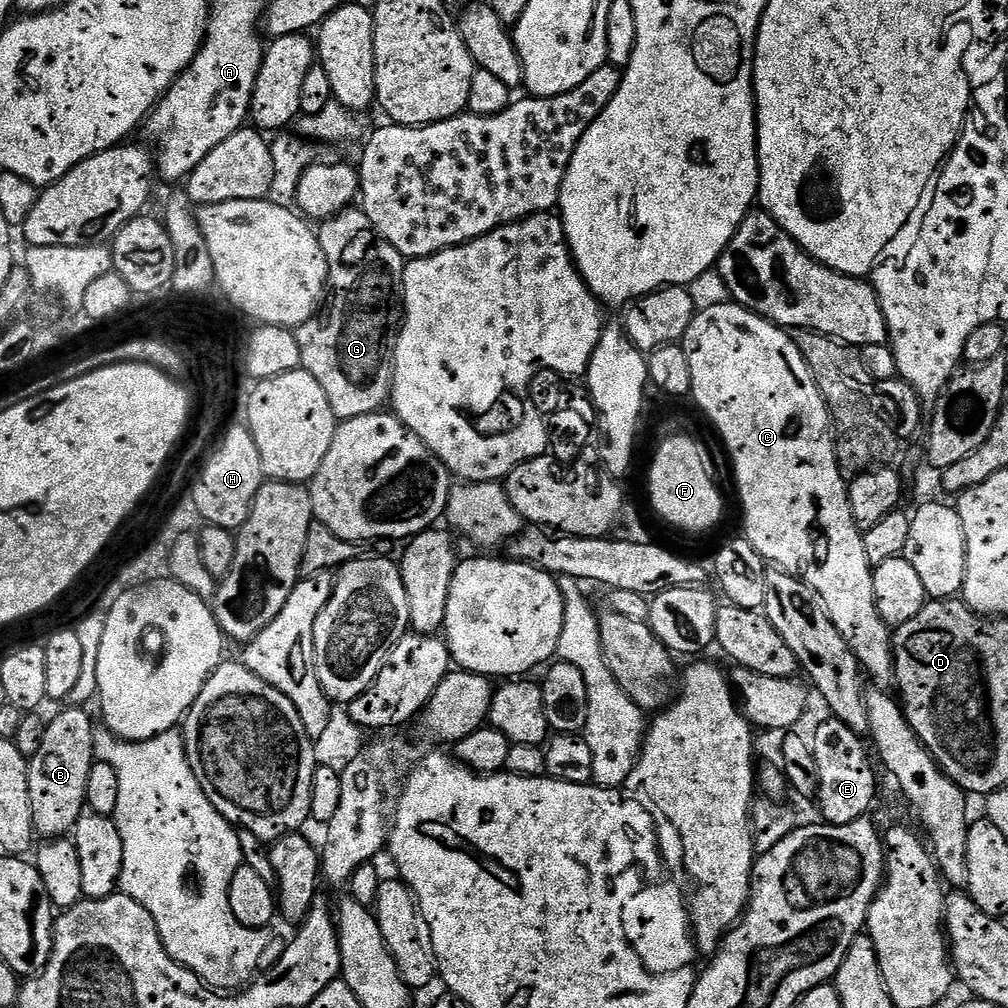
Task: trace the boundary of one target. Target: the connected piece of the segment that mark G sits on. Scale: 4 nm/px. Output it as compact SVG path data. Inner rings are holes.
M356 206L349 208L347 212L339 212L337 216L332 216L323 221L319 225L318 235L328 263L328 282L332 305L328 309L325 307L319 314L311 316L306 323L295 329L296 341L300 347L300 368L310 373L314 378L314 382L318 382L318 386L322 386L322 390L326 393L326 398L330 398L330 410L334 410L337 421L349 420L350 418L358 418L362 414L379 412L389 403L392 394L392 361L394 359L396 337L400 334L404 319L404 265L406 257L398 250L394 250L394 246L390 246L390 242L386 242L386 238L382 238L376 232L376 227L370 222L368 215Z

